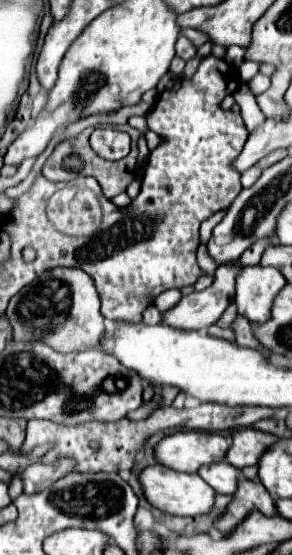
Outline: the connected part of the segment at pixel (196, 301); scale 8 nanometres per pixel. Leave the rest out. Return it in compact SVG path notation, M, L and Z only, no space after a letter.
M241 263L221 265L215 273L213 285L199 293L193 291L191 295L185 295L173 309L163 313L163 323L191 329L207 329L215 321L219 321L223 311L233 303L235 279L241 271Z

